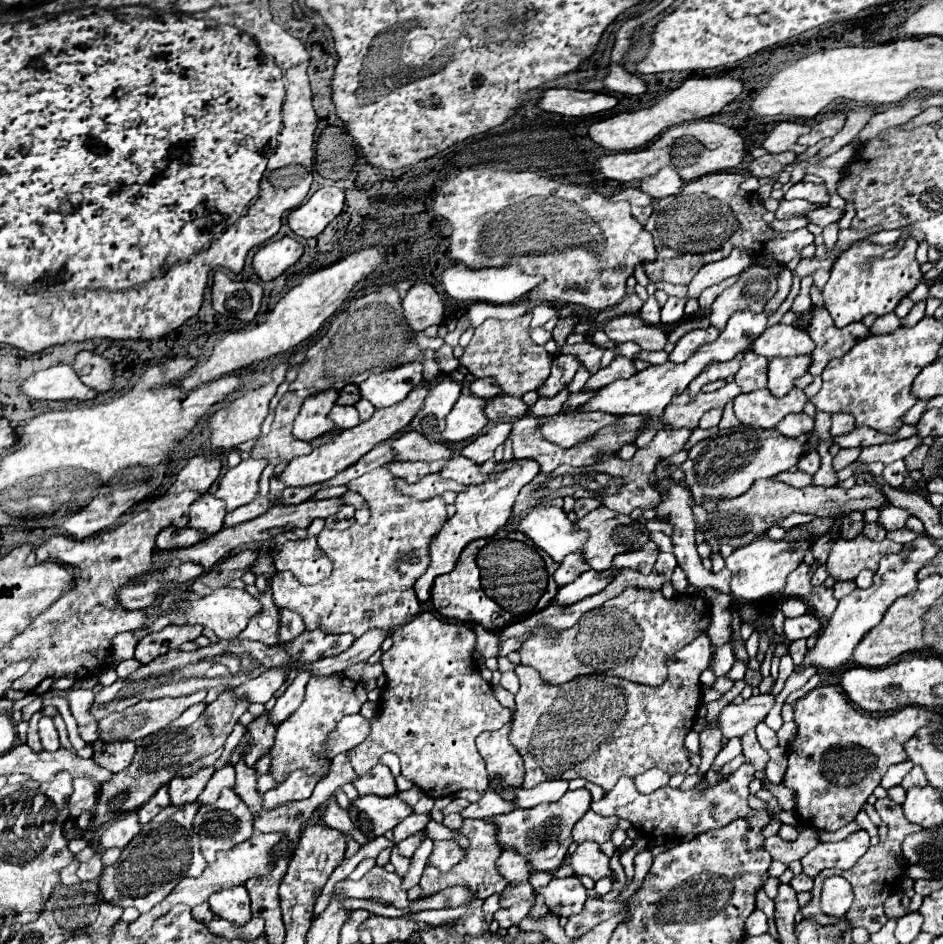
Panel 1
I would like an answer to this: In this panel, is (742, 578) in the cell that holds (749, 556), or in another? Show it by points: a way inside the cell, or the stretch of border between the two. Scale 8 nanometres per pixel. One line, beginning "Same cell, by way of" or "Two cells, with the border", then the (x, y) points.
Same cell, by way of (750, 570)

